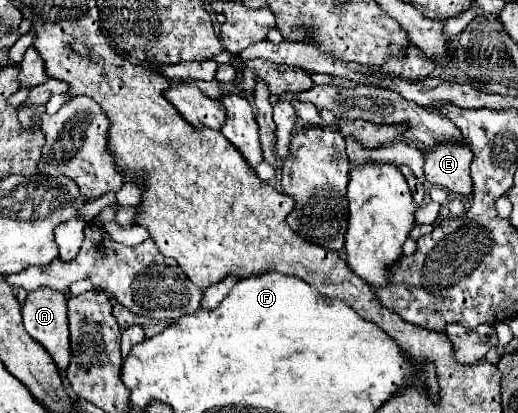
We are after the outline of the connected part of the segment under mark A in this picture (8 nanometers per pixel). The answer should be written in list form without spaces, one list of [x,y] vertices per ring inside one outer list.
[[[38,288],[28,292],[24,304],[22,304],[22,318],[26,332],[40,342],[56,362],[58,370],[64,372],[70,362],[70,340],[68,340],[68,318],[66,318],[66,298],[62,292],[52,288]]]

